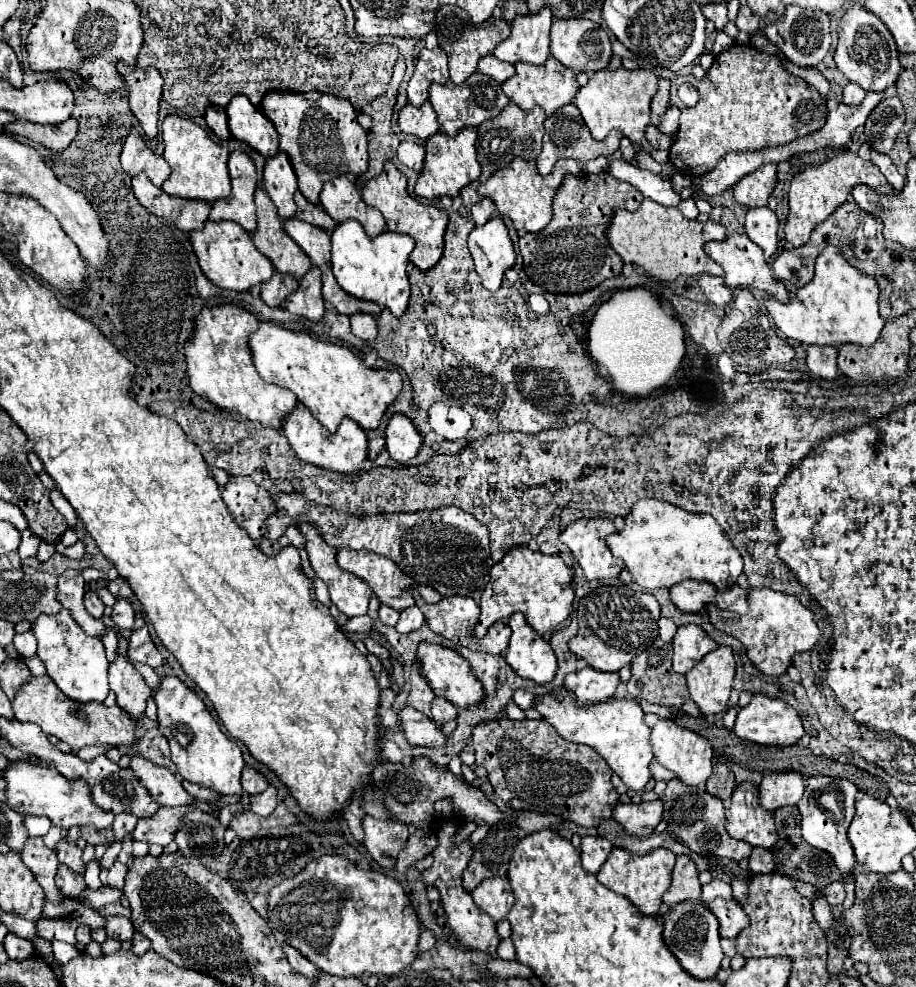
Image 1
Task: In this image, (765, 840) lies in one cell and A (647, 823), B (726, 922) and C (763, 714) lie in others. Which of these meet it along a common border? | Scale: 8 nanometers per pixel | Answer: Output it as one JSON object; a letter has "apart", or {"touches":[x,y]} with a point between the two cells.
{"A":"apart","B":"apart","C":"apart"}

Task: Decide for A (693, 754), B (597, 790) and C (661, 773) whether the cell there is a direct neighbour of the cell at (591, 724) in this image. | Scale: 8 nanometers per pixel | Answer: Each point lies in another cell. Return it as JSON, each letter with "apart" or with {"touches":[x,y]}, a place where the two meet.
{"A":{"touches":[651,743]},"B":{"touches":[578,743]},"C":{"touches":[649,767]}}

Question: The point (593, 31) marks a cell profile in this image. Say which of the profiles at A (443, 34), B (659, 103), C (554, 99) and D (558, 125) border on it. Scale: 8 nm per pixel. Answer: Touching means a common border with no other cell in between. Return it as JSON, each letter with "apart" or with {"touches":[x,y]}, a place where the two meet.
{"A":"apart","B":"apart","C":{"touches":[562,64]},"D":"apart"}

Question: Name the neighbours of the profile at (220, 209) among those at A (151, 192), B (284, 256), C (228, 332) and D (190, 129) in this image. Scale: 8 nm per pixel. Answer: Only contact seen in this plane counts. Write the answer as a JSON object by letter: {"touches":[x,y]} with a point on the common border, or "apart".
{"A":{"touches":[209,211]},"B":{"touches":[256,210]},"C":"apart","D":{"touches":[229,178]}}

